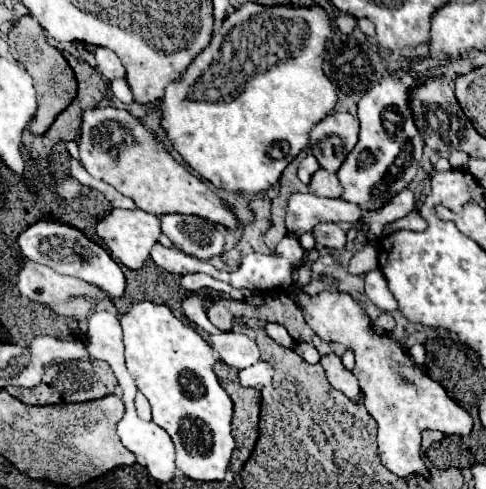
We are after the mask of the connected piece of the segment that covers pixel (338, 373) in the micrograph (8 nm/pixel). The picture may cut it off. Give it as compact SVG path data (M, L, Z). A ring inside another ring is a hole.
M327 354L319 362L321 362L323 370L325 370L325 376L327 376L329 384L335 390L343 392L347 398L351 398L353 402L359 402L359 384L357 384L357 378L349 370L345 370L345 366L341 364L341 358L335 356L335 354Z

